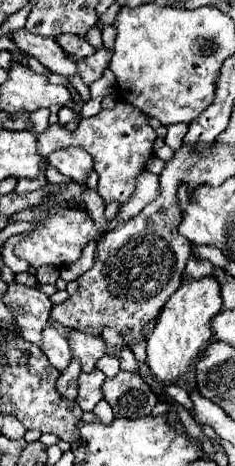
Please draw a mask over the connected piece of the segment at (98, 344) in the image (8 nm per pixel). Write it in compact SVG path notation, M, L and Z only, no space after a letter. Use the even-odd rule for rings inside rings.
M70 331L68 345L70 345L72 359L80 363L80 369L84 373L90 373L96 361L104 355L104 341L100 337L90 337L78 331Z

